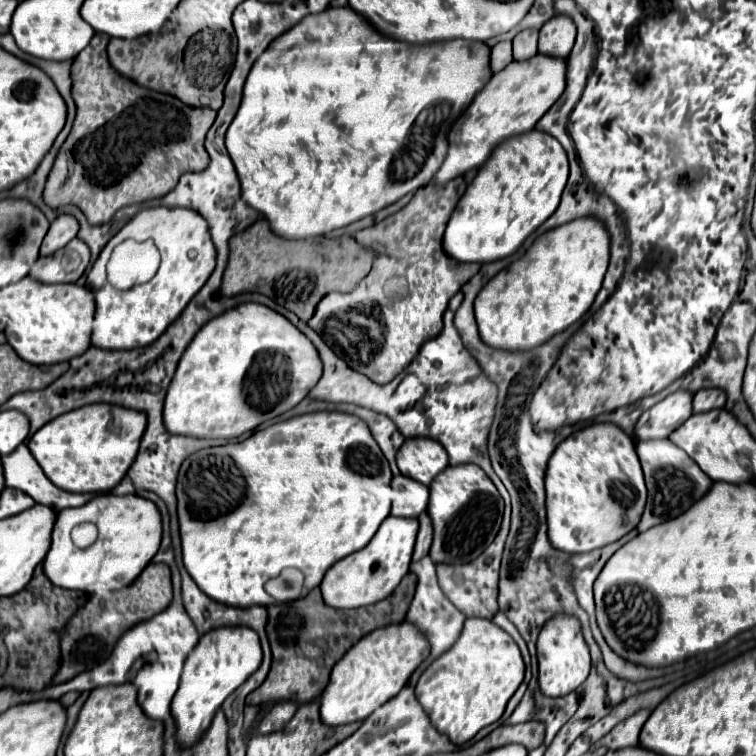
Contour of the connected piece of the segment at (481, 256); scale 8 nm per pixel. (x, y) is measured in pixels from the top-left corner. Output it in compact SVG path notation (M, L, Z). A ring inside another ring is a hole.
M529 130L529 134L507 138L505 142L501 142L501 146L497 146L497 150L493 150L489 162L485 162L479 168L477 176L457 202L443 236L445 252L459 262L481 262L481 264L511 256L523 244L523 240L557 210L561 192L567 184L567 176L569 176L567 154L559 144L559 140L553 138L551 134L541 130Z

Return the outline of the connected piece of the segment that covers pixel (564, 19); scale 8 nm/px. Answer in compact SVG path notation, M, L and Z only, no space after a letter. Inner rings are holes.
M553 16L539 30L539 52L567 58L575 42L575 24L569 16Z

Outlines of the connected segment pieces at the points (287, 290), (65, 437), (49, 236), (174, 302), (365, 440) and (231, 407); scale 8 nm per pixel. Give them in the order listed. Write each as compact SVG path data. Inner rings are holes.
M251 224L247 230L235 234L229 240L231 254L223 274L221 292L225 296L235 296L239 292L261 292L307 322L313 316L317 302L325 294L333 290L353 290L371 270L375 252L355 244L353 240L347 240L347 236L345 242L345 246L341 240L339 246L333 246L333 240L327 242L321 236L305 240L285 240L271 230L265 230L265 234L261 234L261 242L257 242L257 226Z
M89 404L57 416L37 430L29 440L29 450L45 476L69 492L111 492L133 464L147 416L139 410L115 404Z
M59 214L49 226L49 232L43 238L39 254L49 256L49 254L57 252L59 248L63 248L69 240L73 240L77 236L77 230L79 230L79 224L71 214Z
M145 208L139 210L101 250L99 258L95 260L91 272L87 274L87 282L93 286L95 292L95 328L91 342L97 348L105 350L131 350L141 348L151 342L155 342L165 328L183 312L183 308L189 304L189 300L201 290L201 286L207 282L215 268L215 246L209 236L209 226L201 214L189 208ZM127 240L155 240L157 250L161 252L161 264L147 284L141 284L141 288L131 288L125 292L119 292L107 284L107 272L105 264L109 260L111 250Z
M313 412L313 414L303 414L295 416L285 422L277 422L265 430L257 430L253 436L249 436L243 442L237 444L225 444L225 446L213 446L199 450L191 454L181 470L179 470L179 480L177 480L177 516L179 516L179 526L181 526L181 544L183 544L183 562L191 578L197 582L197 586L209 596L215 598L221 604L227 606L239 606L239 608L249 608L249 606L269 606L275 600L265 592L265 582L279 576L283 568L299 568L305 574L305 584L303 584L303 596L311 592L315 586L321 584L325 572L339 562L341 558L365 548L369 540L375 536L377 528L381 522L389 516L391 512L391 470L389 462L385 462L385 456L381 454L381 448L373 440L367 424L353 414L345 412Z
M247 302L209 320L185 348L165 398L163 422L171 434L225 440L237 438L297 406L319 382L321 374L323 364L319 352L301 330L279 312L257 302Z

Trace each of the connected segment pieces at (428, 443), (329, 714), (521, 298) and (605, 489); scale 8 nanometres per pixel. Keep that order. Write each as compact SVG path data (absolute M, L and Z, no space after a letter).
M407 438L397 450L397 466L403 476L409 476L425 486L447 468L445 448L437 440Z
M411 622L389 624L361 638L335 666L331 680L321 696L321 718L329 726L365 720L381 704L399 694L415 668L429 656L429 640Z
M575 218L537 236L527 252L493 276L475 298L481 338L503 350L531 350L577 322L593 304L607 264L611 238L597 218Z
M611 422L591 424L565 438L549 458L545 488L549 540L569 554L589 552L623 538L639 524L647 500L635 442Z

